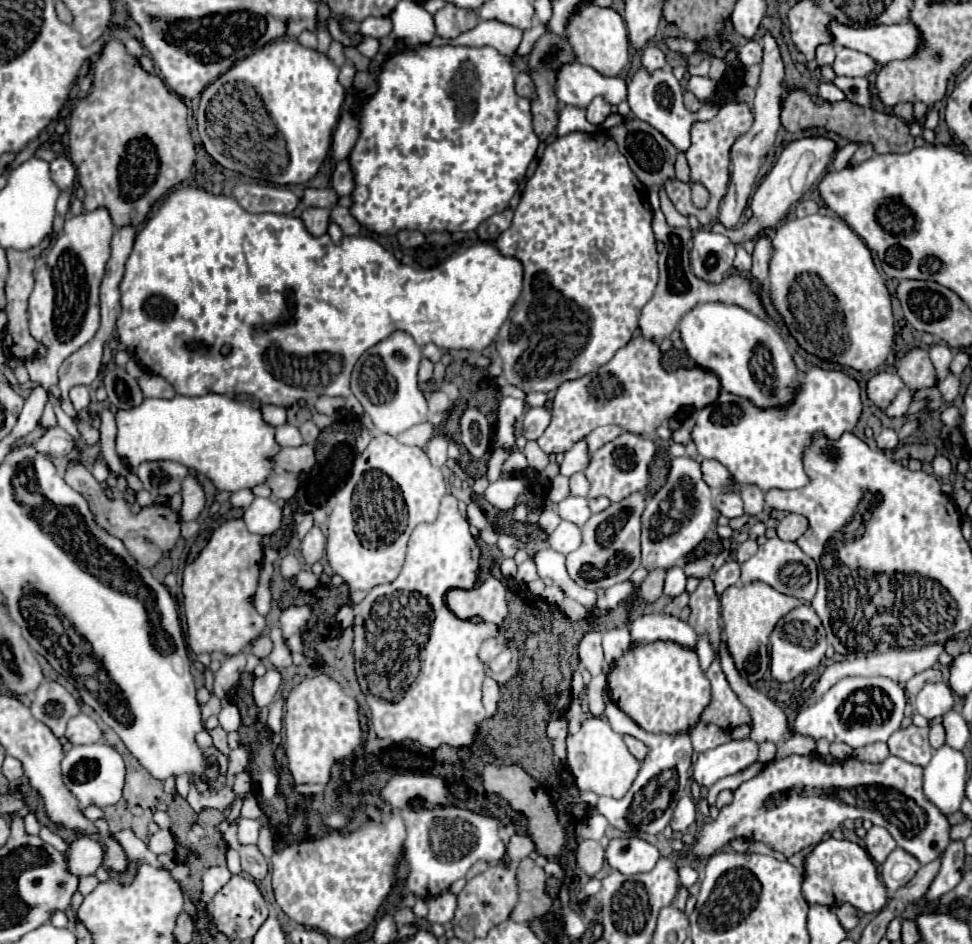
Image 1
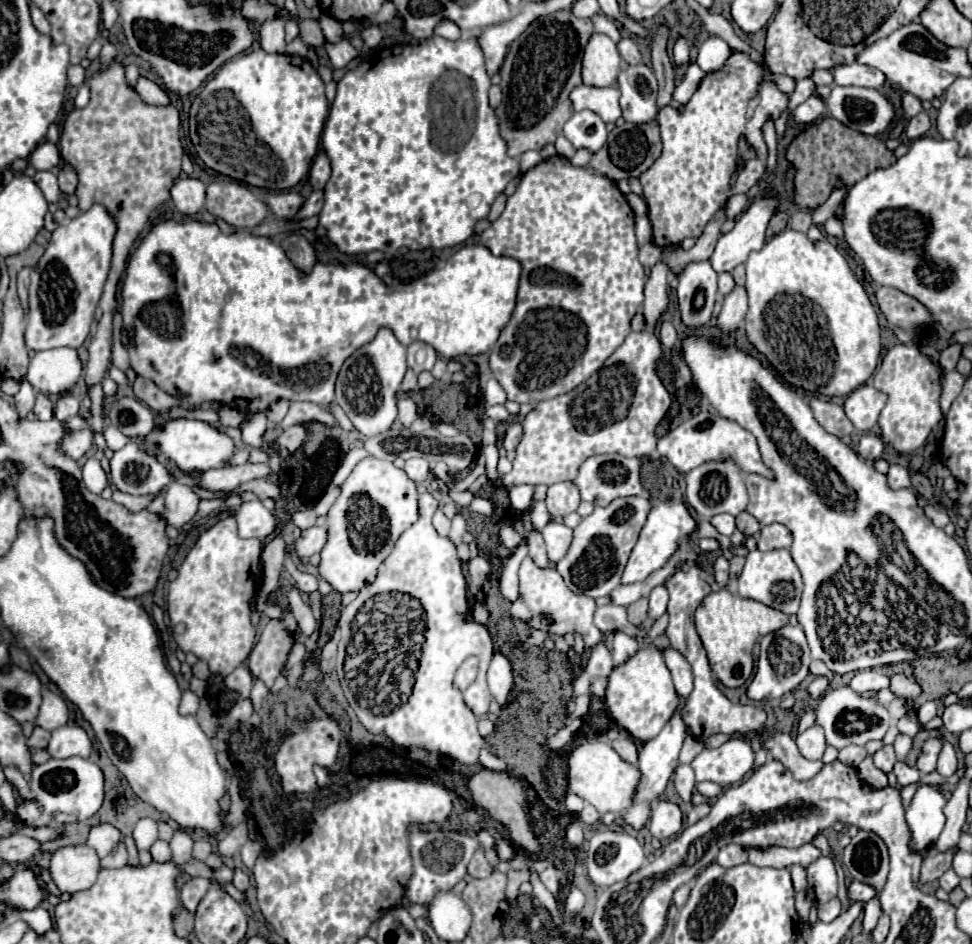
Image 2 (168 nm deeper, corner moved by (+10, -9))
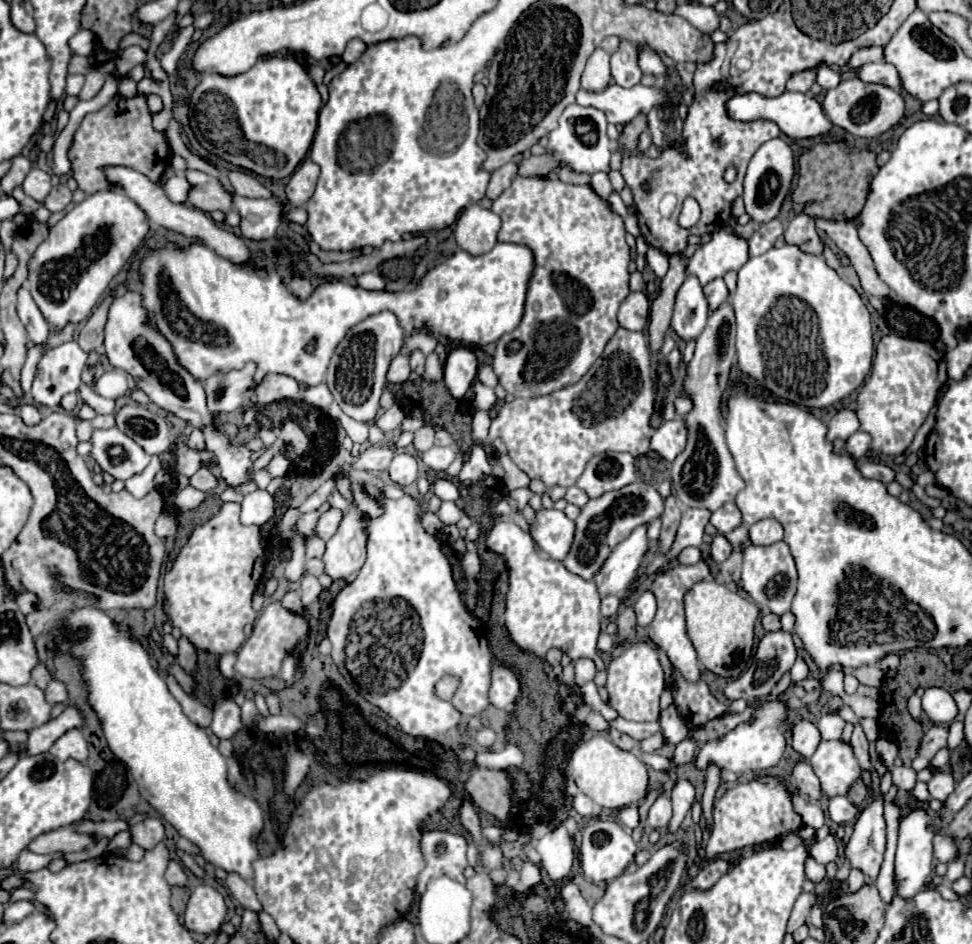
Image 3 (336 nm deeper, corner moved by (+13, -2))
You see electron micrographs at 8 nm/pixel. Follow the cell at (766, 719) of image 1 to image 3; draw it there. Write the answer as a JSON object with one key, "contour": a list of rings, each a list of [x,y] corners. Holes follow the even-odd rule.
{"contour":[[[807,760],[795,762],[789,778],[799,788],[799,792],[805,794],[809,800],[819,800],[821,798],[819,778],[815,776],[815,772],[813,772],[813,768],[811,768],[811,764]]]}

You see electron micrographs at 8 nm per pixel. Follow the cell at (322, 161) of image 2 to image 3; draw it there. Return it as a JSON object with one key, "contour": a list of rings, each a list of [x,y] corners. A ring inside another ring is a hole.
{"contour":[[[305,158],[299,164],[297,172],[293,172],[293,176],[285,188],[287,200],[291,206],[303,206],[311,198],[313,188],[317,186],[319,172],[321,170],[317,168],[317,164],[313,164],[313,160],[309,160],[309,158]]]}

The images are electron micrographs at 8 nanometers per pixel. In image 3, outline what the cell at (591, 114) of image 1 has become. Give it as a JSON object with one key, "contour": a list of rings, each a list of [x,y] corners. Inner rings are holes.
{"contour":[[[571,104],[563,110],[559,116],[559,124],[555,130],[549,132],[549,144],[547,152],[561,160],[563,164],[571,166],[575,172],[607,172],[609,170],[609,158],[611,158],[611,140],[607,136],[607,120],[605,114],[593,106],[579,106]]]}

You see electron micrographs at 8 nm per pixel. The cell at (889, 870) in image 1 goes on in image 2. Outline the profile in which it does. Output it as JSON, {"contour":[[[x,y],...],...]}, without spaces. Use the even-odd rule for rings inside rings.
{"contour":[[[852,881],[846,889],[848,901],[868,901],[874,895],[876,895],[876,891],[872,891],[872,887],[868,887],[866,883],[860,883],[860,881]]]}

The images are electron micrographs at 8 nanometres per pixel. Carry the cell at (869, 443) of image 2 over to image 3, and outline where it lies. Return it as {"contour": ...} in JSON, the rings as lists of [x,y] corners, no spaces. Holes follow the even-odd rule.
{"contour":[[[855,432],[853,436],[849,436],[847,438],[847,452],[855,458],[855,460],[859,460],[859,458],[863,458],[867,452],[871,450],[871,436],[867,434],[867,432]]]}

